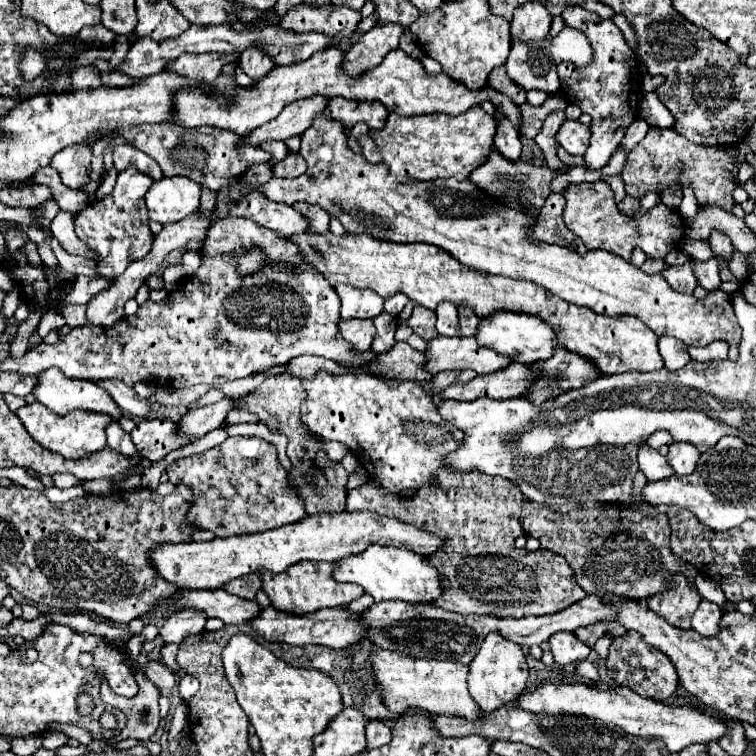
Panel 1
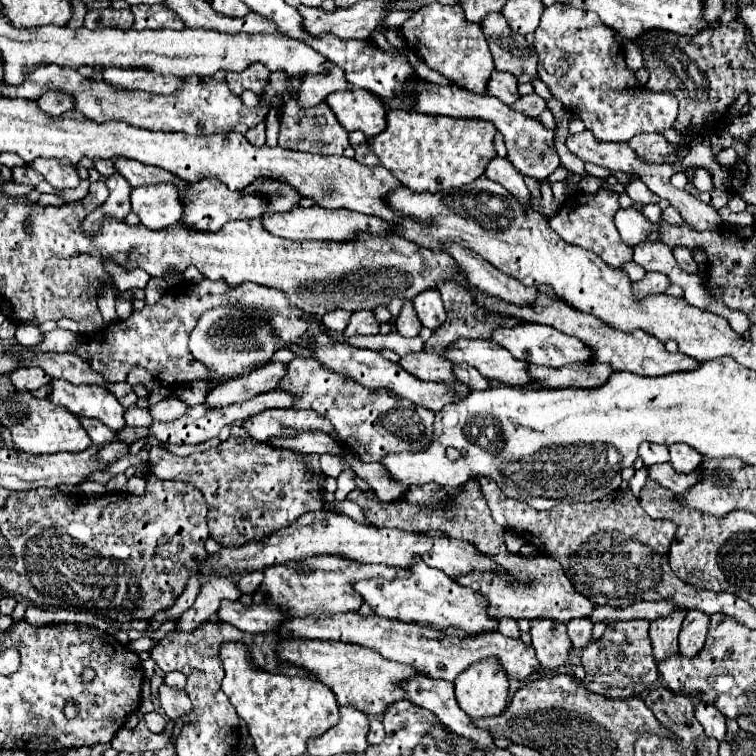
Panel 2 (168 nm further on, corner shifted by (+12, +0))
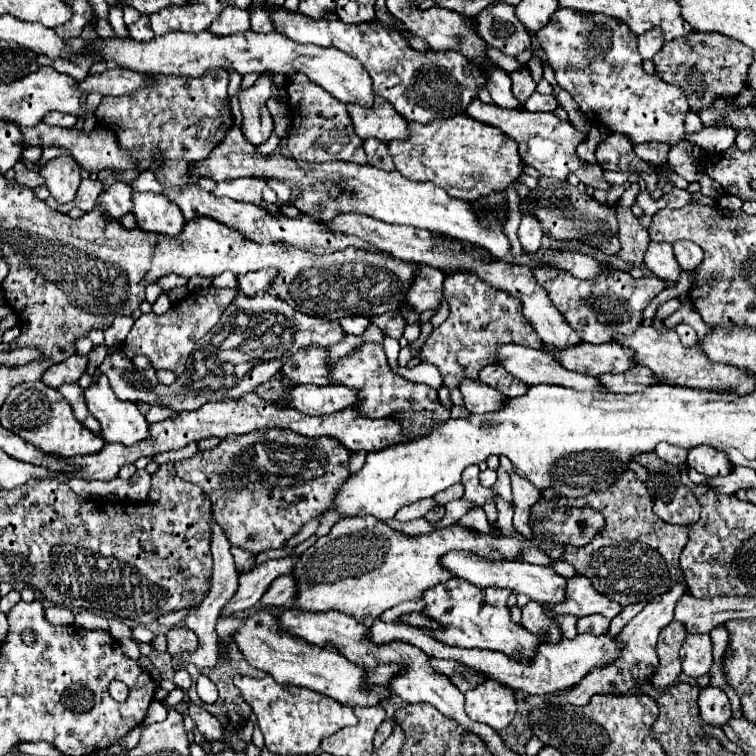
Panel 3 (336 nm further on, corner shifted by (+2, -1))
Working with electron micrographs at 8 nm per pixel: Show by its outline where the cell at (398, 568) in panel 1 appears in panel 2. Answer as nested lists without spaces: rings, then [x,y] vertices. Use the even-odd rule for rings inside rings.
[[[420,557],[414,559],[410,567],[412,577],[398,579],[398,581],[384,581],[384,579],[370,579],[366,583],[356,583],[356,591],[362,599],[372,607],[372,611],[380,617],[398,619],[404,623],[418,623],[430,627],[458,627],[468,635],[492,633],[498,631],[498,621],[488,615],[488,601],[478,591],[464,587],[444,575],[440,569],[432,569],[426,563],[420,563]]]

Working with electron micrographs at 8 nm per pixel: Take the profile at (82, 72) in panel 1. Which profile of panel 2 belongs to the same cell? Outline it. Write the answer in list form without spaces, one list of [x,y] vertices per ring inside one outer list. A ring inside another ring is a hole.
[[[48,91],[48,95],[40,97],[38,107],[50,117],[58,117],[72,109],[72,99],[68,99],[68,95],[60,95],[60,91]]]

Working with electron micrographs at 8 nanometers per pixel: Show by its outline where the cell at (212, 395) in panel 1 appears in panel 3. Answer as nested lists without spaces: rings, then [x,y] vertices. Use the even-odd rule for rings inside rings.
[[[152,406],[150,412],[146,414],[146,420],[148,422],[162,422],[162,420],[168,420],[174,412],[170,408],[162,408],[162,406]]]

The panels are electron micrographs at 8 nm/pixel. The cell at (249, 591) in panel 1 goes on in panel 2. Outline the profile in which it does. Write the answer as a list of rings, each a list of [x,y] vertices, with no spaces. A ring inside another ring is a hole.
[[[252,571],[252,573],[248,573],[248,575],[242,575],[240,577],[240,583],[238,583],[238,587],[240,587],[240,591],[242,593],[248,593],[248,595],[254,595],[256,591],[258,591],[258,587],[260,587],[260,583],[262,583],[262,571]]]

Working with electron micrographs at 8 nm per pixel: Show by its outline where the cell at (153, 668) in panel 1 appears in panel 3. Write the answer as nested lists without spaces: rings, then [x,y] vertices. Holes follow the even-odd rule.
[[[190,702],[188,704],[188,716],[196,722],[196,726],[204,734],[204,738],[208,738],[210,742],[222,740],[222,726],[220,726],[220,722],[212,714],[208,714],[202,706],[196,706],[196,704]]]

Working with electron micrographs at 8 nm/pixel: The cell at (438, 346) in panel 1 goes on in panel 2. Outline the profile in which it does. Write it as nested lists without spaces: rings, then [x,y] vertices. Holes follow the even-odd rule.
[[[460,339],[448,357],[454,365],[468,363],[476,367],[486,379],[504,383],[504,385],[528,385],[532,383],[532,375],[528,373],[528,363],[514,359],[508,349],[500,347],[492,339],[474,341],[474,339]]]

